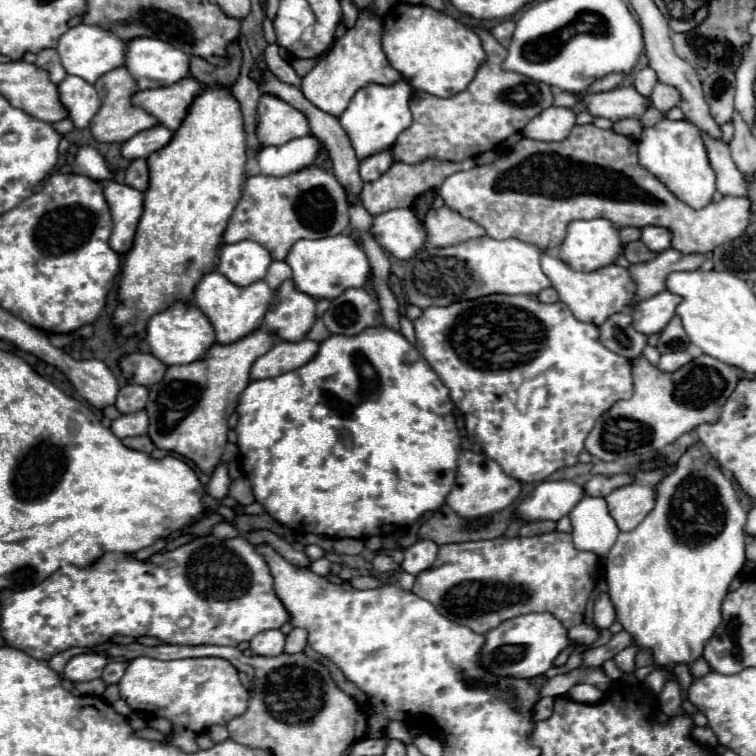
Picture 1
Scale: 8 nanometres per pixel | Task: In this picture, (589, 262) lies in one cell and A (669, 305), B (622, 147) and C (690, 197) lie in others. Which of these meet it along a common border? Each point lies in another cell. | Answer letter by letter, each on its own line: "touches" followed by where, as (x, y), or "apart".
A: apart
B: touches (586, 219)
C: apart

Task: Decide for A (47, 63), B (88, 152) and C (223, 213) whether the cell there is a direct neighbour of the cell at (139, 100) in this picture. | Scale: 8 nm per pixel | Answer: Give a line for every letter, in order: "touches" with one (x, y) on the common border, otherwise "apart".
A: apart
B: apart
C: touches (187, 108)

